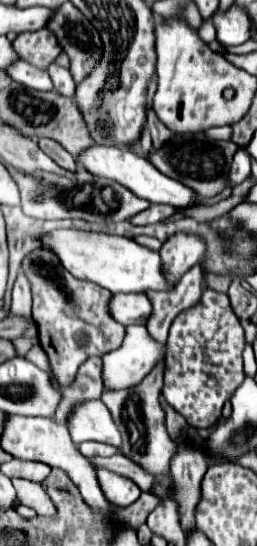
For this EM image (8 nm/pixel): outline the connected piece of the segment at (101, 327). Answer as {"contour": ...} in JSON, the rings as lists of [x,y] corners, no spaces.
{"contour":[[[45,248],[33,250],[23,260],[23,272],[31,280],[33,288],[33,318],[39,326],[39,340],[49,356],[53,374],[59,384],[69,386],[77,374],[77,368],[89,356],[103,356],[117,350],[123,344],[125,328],[109,316],[109,290],[77,280],[71,272],[61,268],[57,256]]]}

